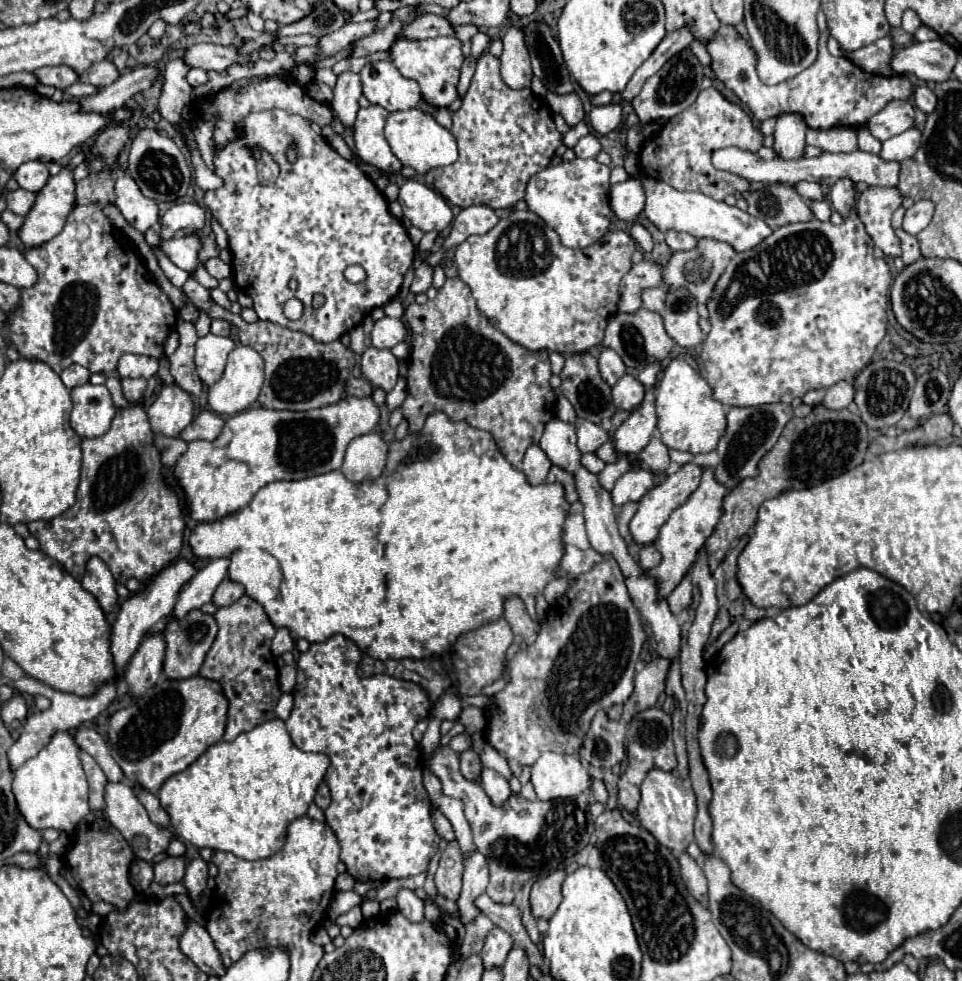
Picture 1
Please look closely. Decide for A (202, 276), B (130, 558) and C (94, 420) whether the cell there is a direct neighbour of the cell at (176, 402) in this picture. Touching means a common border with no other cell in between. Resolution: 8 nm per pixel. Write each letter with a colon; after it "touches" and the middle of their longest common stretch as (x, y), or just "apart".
A: apart
B: touches (148, 421)
C: apart

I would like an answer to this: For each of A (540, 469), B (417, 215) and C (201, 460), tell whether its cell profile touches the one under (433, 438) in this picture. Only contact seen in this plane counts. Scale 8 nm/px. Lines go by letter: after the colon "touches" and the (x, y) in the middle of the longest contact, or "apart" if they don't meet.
A: touches (528, 479)
B: apart
C: touches (261, 488)

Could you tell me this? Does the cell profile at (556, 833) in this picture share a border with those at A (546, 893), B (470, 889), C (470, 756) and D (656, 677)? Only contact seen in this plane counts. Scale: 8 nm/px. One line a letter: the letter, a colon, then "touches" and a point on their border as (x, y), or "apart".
A: touches (551, 872)
B: touches (487, 867)
C: touches (464, 776)
D: apart

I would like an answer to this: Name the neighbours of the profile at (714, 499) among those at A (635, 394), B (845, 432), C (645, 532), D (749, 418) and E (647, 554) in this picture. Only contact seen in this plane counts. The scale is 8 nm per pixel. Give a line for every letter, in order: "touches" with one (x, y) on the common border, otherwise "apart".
A: apart
B: touches (718, 519)
C: touches (678, 506)
D: touches (719, 480)
E: touches (661, 557)

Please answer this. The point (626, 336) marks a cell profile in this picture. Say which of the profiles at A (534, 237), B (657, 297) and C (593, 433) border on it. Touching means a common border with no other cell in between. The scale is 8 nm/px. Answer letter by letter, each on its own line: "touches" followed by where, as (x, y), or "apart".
A: touches (605, 328)
B: touches (650, 310)
C: apart

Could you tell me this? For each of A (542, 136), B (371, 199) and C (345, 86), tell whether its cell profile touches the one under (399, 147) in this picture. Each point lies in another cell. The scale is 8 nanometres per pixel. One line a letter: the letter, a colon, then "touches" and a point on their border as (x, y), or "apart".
A: touches (447, 164)
B: apart
C: apart

